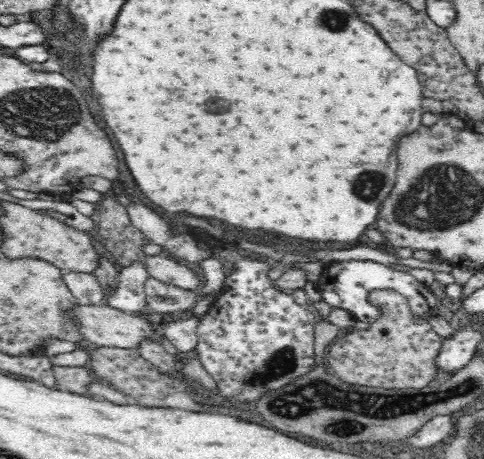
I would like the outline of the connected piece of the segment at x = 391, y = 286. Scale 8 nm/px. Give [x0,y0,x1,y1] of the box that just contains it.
[318,260,440,324]

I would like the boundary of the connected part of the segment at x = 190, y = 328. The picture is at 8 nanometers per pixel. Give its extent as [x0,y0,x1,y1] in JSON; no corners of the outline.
[164,314,202,352]

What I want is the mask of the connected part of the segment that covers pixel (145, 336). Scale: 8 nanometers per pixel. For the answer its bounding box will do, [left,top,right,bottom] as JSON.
[76,304,156,350]

